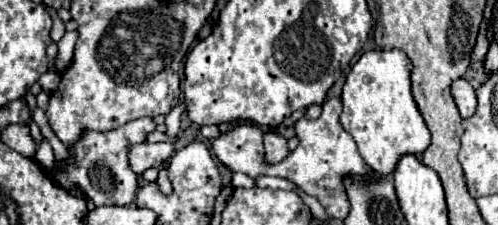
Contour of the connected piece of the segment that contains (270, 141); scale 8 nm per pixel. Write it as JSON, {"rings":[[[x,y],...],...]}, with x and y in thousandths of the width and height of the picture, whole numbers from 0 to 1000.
{"rings":[[[534,587],[530,596],[530,667],[534,667],[534,720],[554,729],[578,693],[578,622],[558,587]]]}

